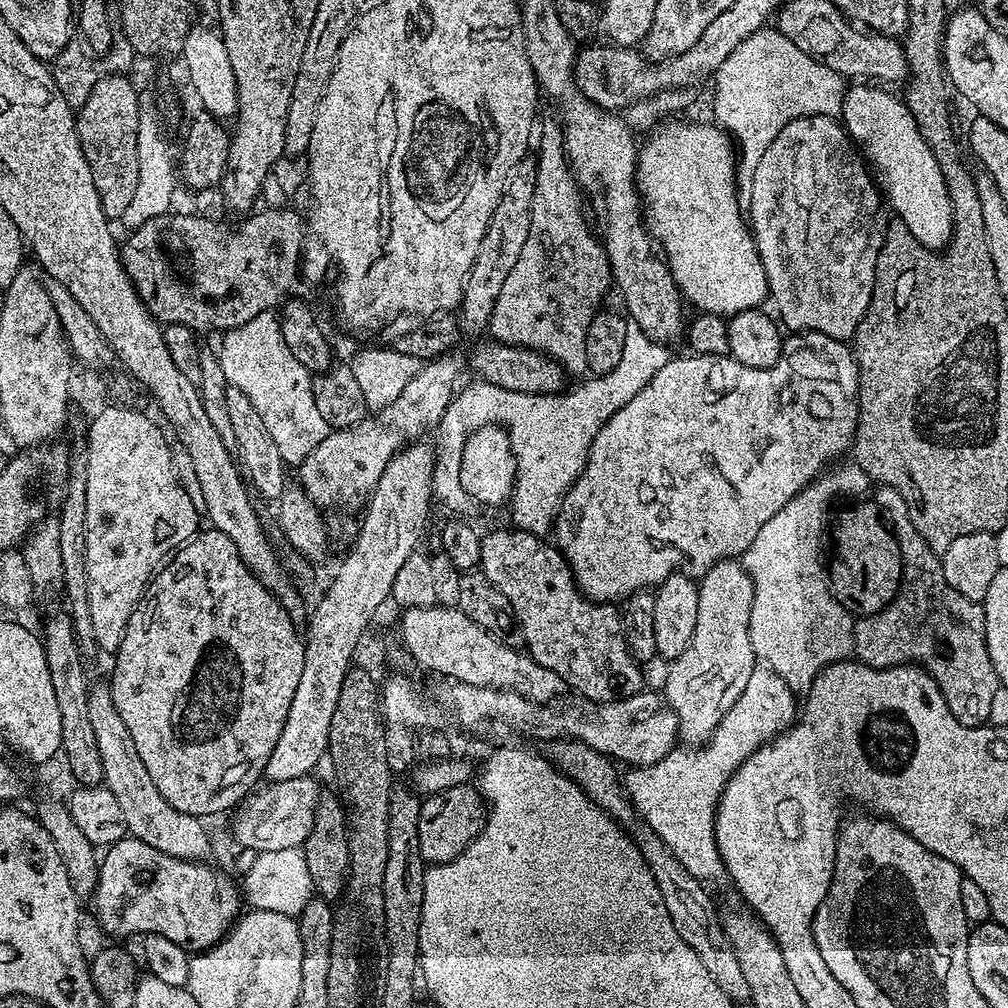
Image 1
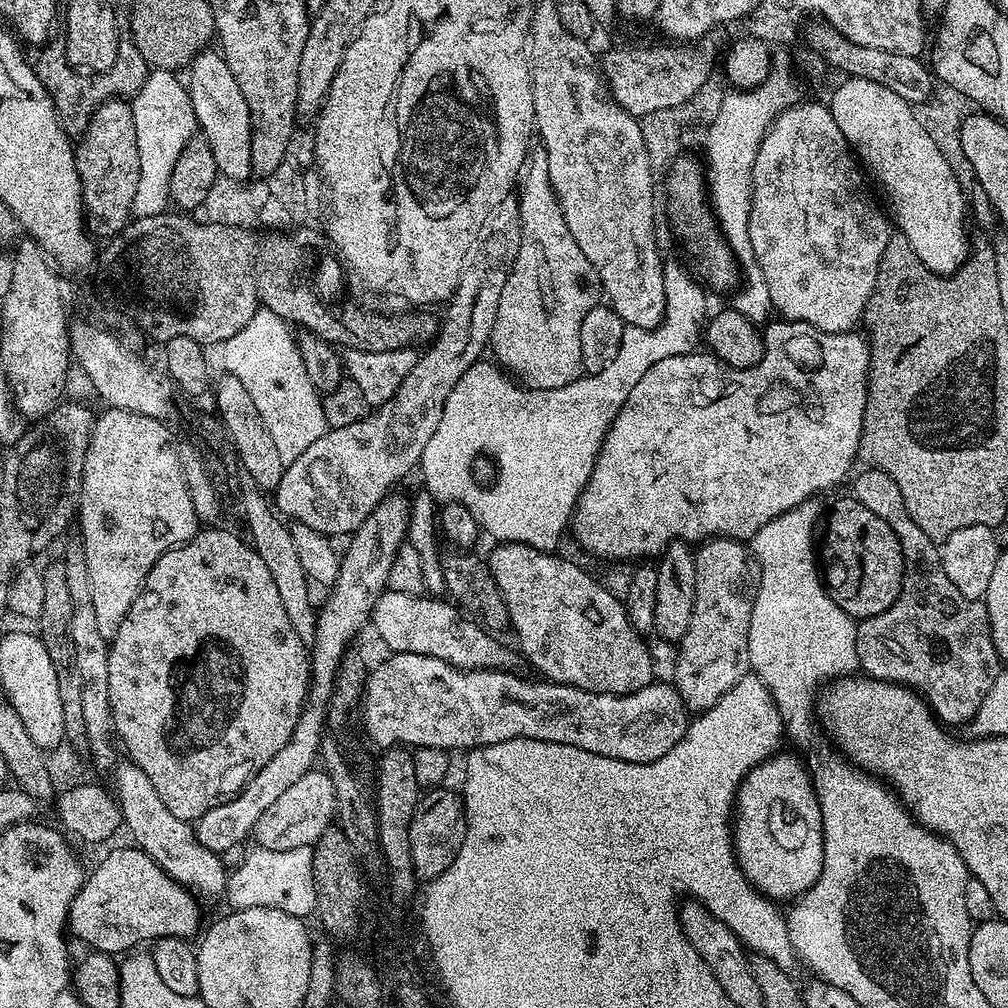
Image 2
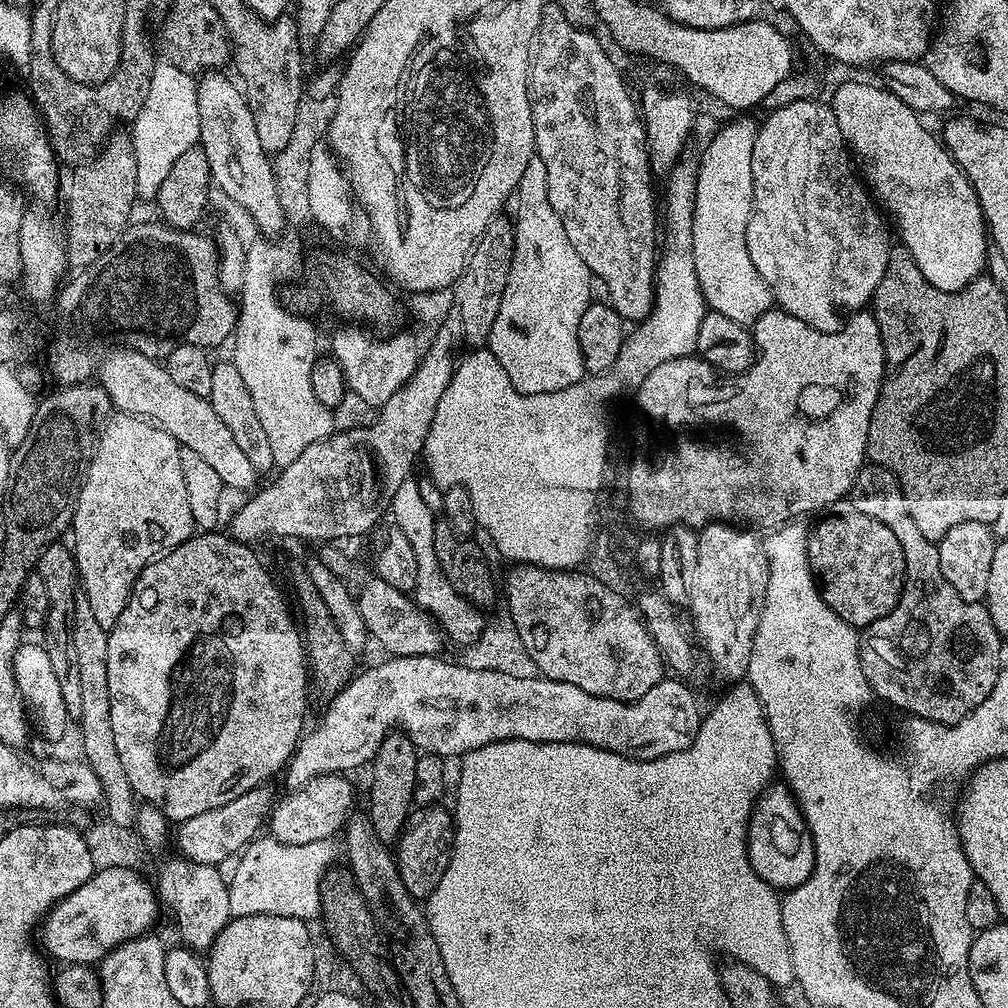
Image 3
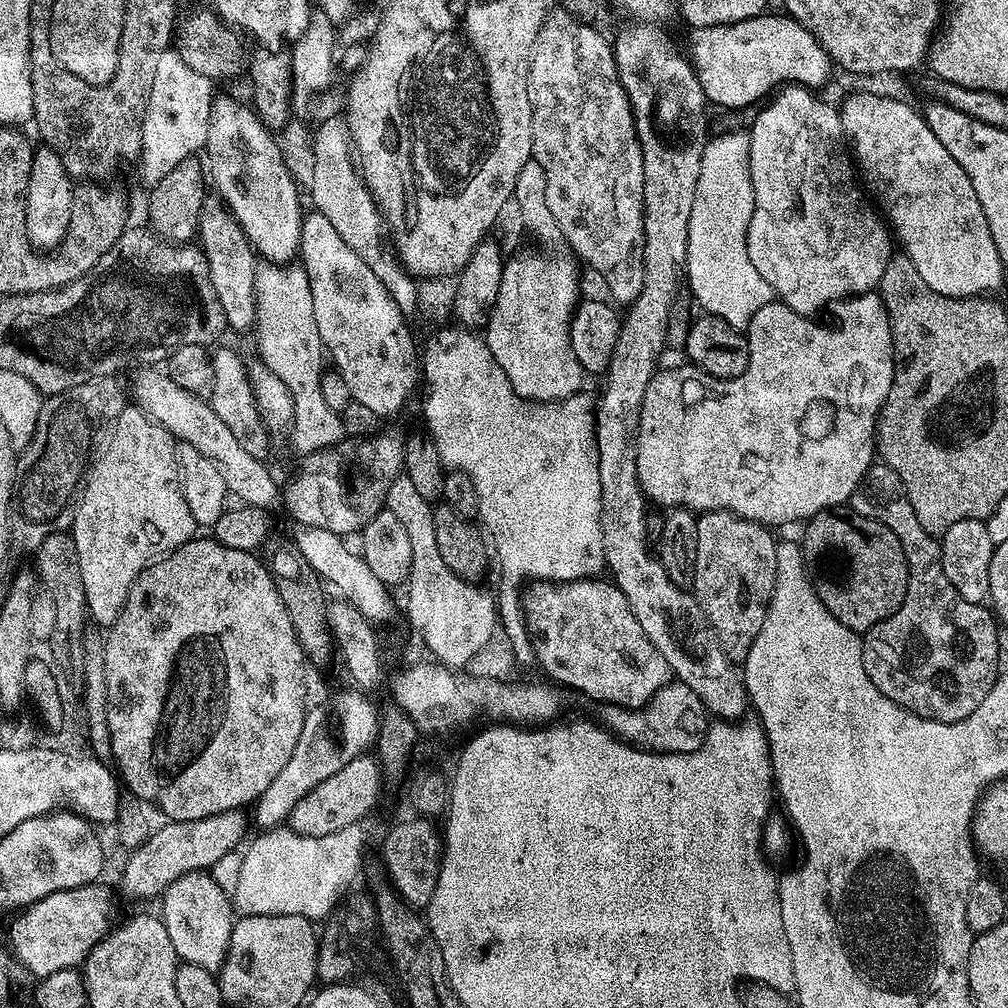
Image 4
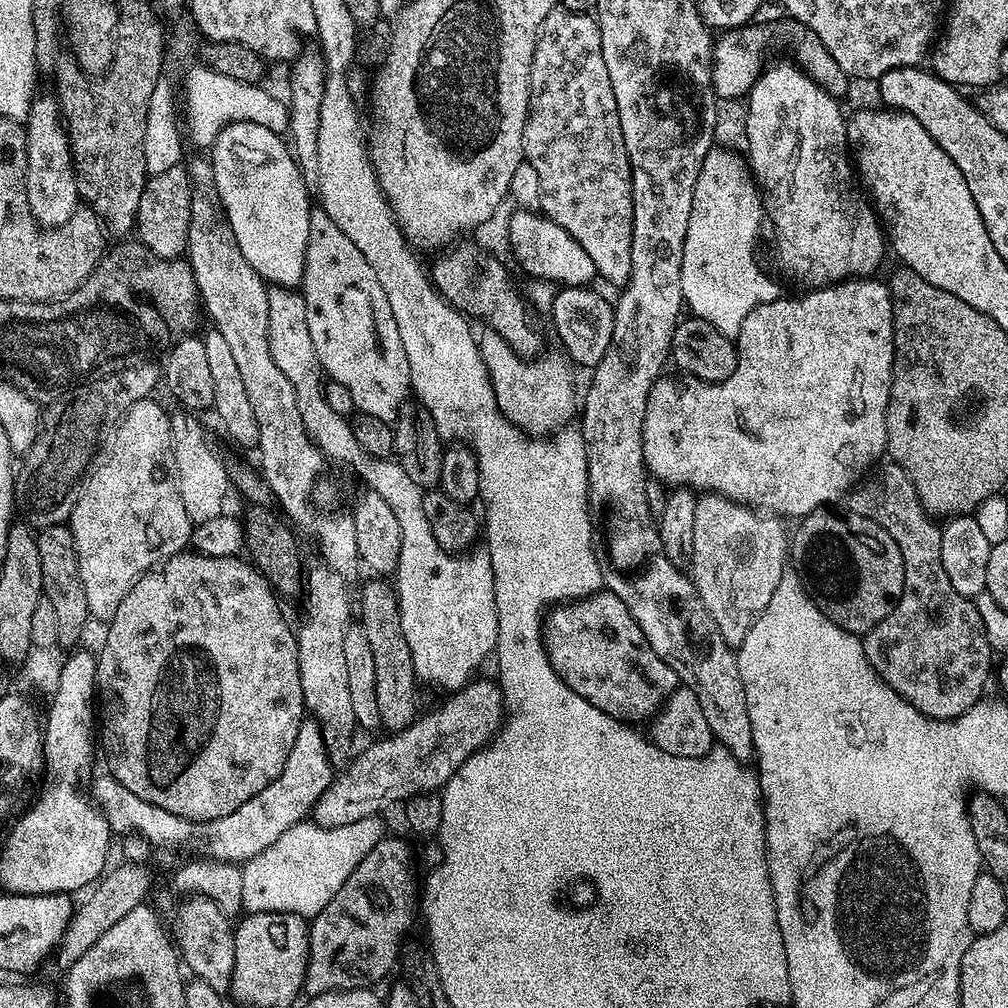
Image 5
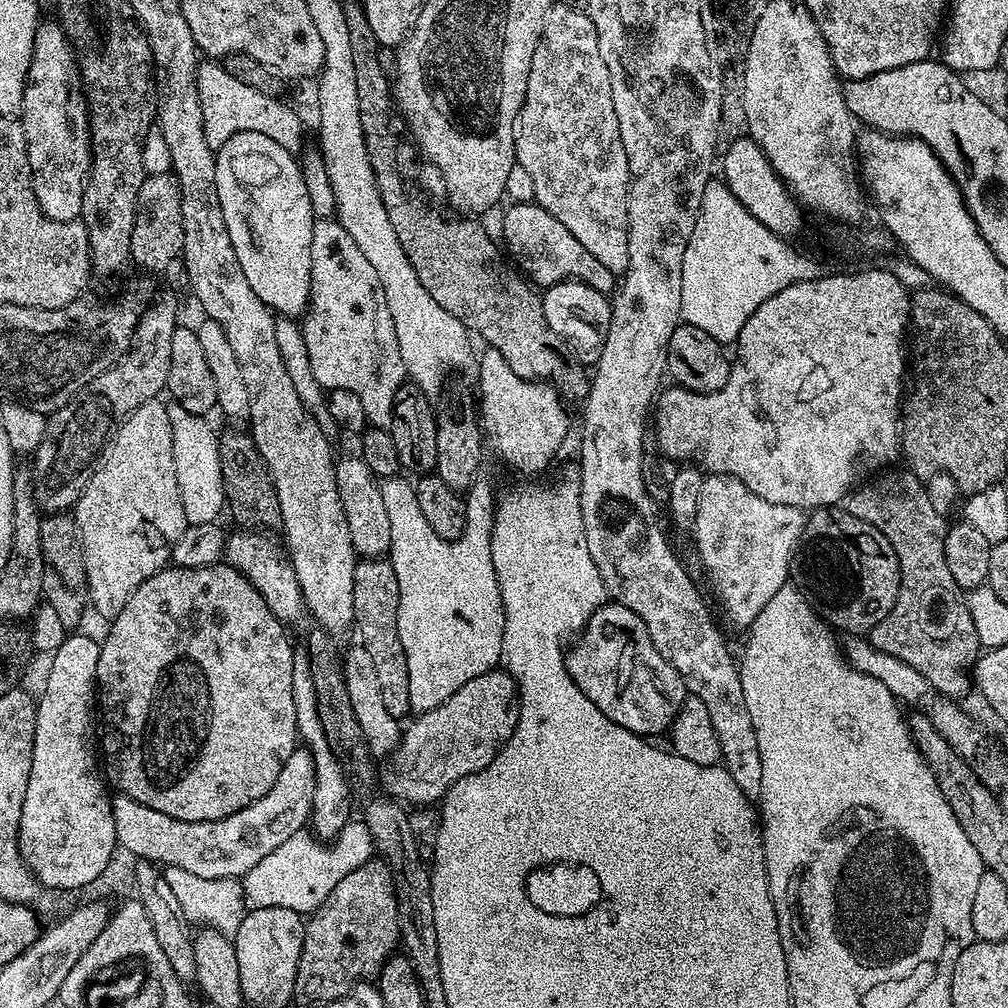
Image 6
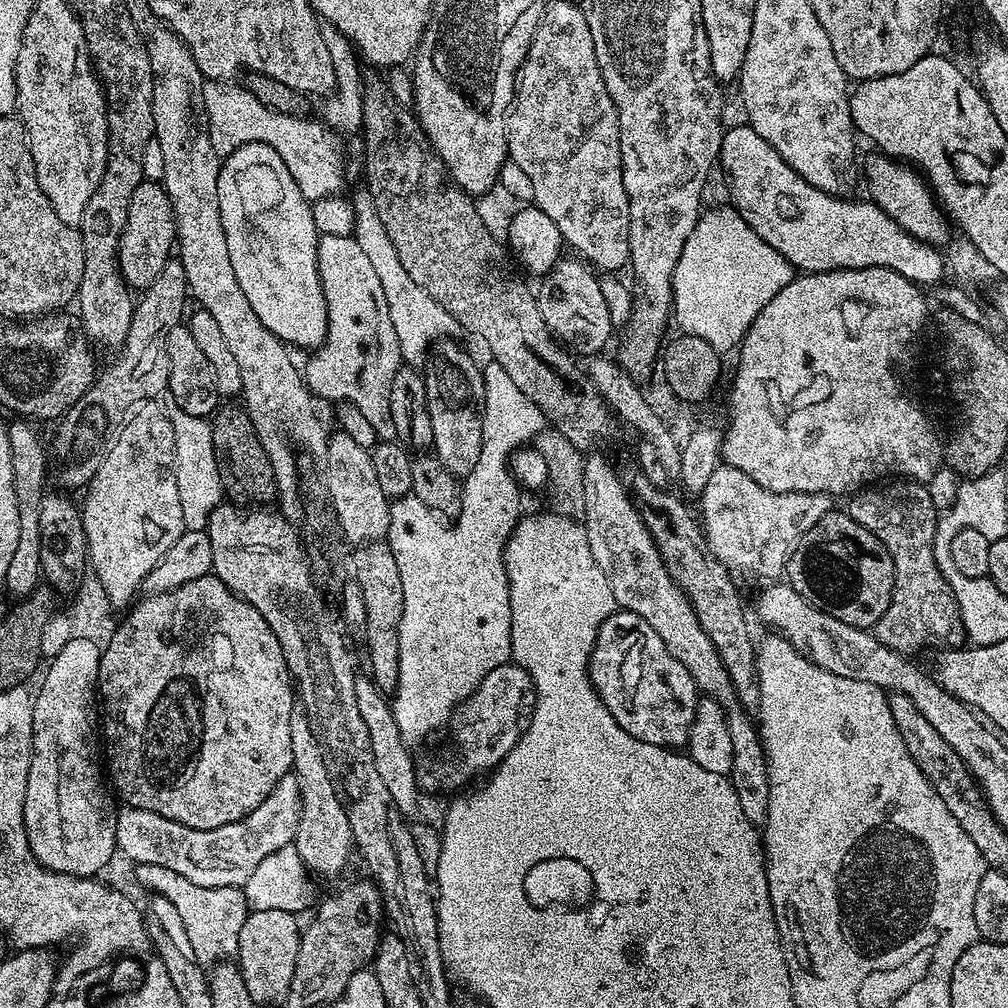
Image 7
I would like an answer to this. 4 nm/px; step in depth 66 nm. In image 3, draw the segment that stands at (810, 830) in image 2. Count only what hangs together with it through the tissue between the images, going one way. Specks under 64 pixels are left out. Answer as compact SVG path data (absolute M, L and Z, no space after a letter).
M769 787L752 808L748 823L748 857L758 874L777 890L797 888L810 878L814 866L812 836L806 830L804 816L795 796L787 787Z

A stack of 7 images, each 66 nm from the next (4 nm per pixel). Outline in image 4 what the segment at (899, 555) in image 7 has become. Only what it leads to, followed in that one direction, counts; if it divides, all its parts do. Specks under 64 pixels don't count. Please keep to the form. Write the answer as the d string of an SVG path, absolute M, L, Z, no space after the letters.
M882 462L873 463L860 485L852 491L850 508L855 515L877 520L879 524L889 528L899 538L900 545L904 547L904 558L908 562L908 585L898 610L894 610L890 618L869 628L862 636L862 662L870 682L874 682L874 686L878 686L878 690L886 698L923 720L937 720L949 724L974 714L986 694L990 694L992 687L998 683L996 663L1002 659L1002 653L993 613L983 603L971 604L963 601L951 588L943 574L941 545L925 533L918 518L912 513L904 483L898 478L898 474L894 474L894 470L890 470Z

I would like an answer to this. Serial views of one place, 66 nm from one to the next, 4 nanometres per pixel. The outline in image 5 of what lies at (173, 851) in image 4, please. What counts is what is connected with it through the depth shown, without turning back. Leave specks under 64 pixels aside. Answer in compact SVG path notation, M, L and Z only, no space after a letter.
M120 862L116 869L113 867L105 871L99 883L87 893L88 901L73 911L66 934L60 939L60 947L54 953L54 961L60 970L67 970L74 962L78 962L78 958L82 958L82 954L86 954L86 950L90 950L90 946L94 946L94 942L98 942L98 938L102 938L102 934L106 934L106 930L118 922L118 918L130 914L134 906L149 899L148 872L144 867L143 863Z

